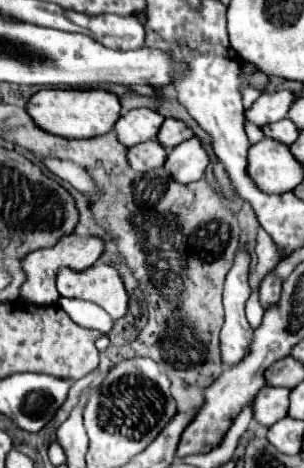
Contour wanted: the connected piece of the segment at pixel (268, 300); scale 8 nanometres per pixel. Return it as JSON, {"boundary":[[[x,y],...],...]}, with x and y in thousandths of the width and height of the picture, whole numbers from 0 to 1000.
{"boundary":[[[882,583],[855,605],[855,652],[868,665],[914,652],[921,622],[928,622],[928,596],[908,592],[901,583]]]}

